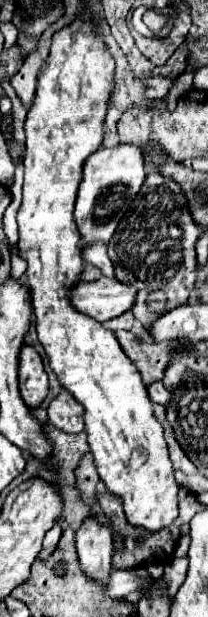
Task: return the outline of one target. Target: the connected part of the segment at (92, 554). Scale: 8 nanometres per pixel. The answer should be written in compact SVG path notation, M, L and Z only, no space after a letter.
M87 516L77 530L77 552L83 572L91 580L105 582L113 568L113 536L105 524L99 524L93 516Z

